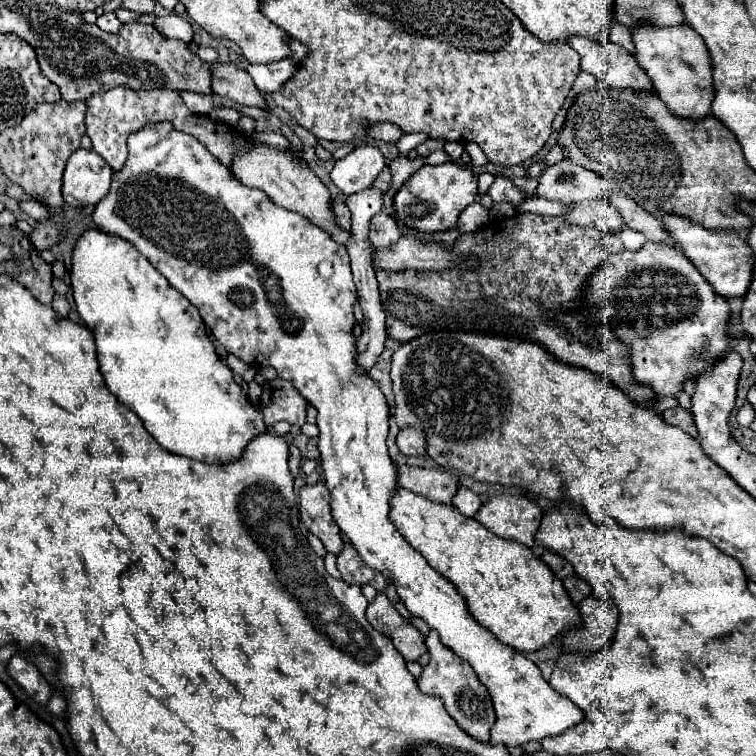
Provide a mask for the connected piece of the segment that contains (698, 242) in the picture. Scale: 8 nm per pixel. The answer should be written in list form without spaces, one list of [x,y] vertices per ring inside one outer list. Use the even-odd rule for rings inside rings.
[[[665,213],[661,217],[665,233],[677,243],[685,257],[689,257],[699,273],[713,285],[713,289],[723,297],[743,297],[751,283],[751,251],[739,237],[739,231],[727,229],[707,229],[691,219],[675,213]]]

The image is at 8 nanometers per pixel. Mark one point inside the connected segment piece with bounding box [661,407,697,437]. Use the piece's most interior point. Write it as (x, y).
(680, 417)

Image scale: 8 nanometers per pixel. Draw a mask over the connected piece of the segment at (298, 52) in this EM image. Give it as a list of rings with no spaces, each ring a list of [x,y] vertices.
[[[293,37],[289,39],[289,49],[291,49],[291,59],[295,63],[301,63],[305,59],[305,55],[307,55],[307,47],[305,45],[299,45],[299,41],[293,39]]]

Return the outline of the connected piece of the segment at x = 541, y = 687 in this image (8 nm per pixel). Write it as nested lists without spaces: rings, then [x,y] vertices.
[[[149,123],[145,127],[141,127],[139,131],[131,133],[127,137],[127,147],[129,147],[129,157],[123,165],[123,169],[115,171],[113,173],[113,181],[111,181],[111,189],[107,193],[107,197],[103,197],[97,205],[95,205],[95,211],[91,213],[91,221],[103,229],[105,233],[113,233],[113,235],[119,235],[127,241],[131,241],[147,259],[149,263],[169,281],[173,283],[173,287],[177,287],[201,313],[201,319],[203,323],[207,325],[207,329],[213,333],[213,337],[229,351],[229,353],[235,353],[241,361],[253,365],[253,367],[273,367],[281,379],[287,379],[293,383],[293,387],[297,387],[297,391],[301,395],[305,395],[307,403],[311,403],[319,415],[317,415],[317,427],[319,427],[319,451],[321,451],[321,459],[323,459],[323,471],[325,471],[325,485],[331,493],[331,509],[333,509],[333,519],[337,521],[337,525],[341,527],[341,531],[351,539],[353,547],[357,549],[357,553],[361,555],[361,559],[365,563],[369,563],[369,567],[373,567],[375,571],[381,571],[385,577],[389,577],[397,589],[397,595],[405,601],[407,609],[415,615],[415,617],[421,617],[431,629],[437,629],[437,633],[441,635],[443,643],[457,655],[461,657],[463,661],[467,661],[473,671],[477,673],[479,681],[487,687],[489,695],[491,695],[491,701],[493,701],[493,707],[495,707],[495,715],[497,715],[497,721],[495,725],[491,727],[491,741],[489,743],[503,743],[507,747],[519,747],[527,741],[541,741],[549,735],[559,735],[563,733],[565,729],[577,725],[581,719],[583,719],[583,711],[579,711],[579,707],[575,707],[567,697],[559,695],[555,689],[551,689],[551,685],[541,677],[541,671],[539,667],[529,661],[523,653],[515,651],[513,647],[501,643],[493,633],[489,633],[489,629],[485,629],[479,621],[473,619],[473,615],[469,613],[469,607],[465,605],[465,597],[457,591],[457,587],[445,579],[441,573],[437,573],[433,567],[429,567],[429,561],[419,553],[415,551],[407,541],[405,537],[395,529],[395,525],[389,521],[389,497],[395,489],[395,481],[397,481],[397,475],[395,475],[395,469],[393,469],[393,461],[387,453],[387,445],[385,445],[385,439],[387,439],[387,431],[389,431],[389,405],[385,401],[385,395],[381,393],[379,385],[371,379],[371,375],[357,363],[357,337],[353,333],[353,327],[355,327],[355,317],[353,317],[353,305],[355,305],[355,299],[357,299],[357,293],[355,293],[355,283],[353,283],[353,275],[351,275],[351,267],[349,267],[349,255],[345,251],[345,245],[339,245],[339,243],[333,243],[333,239],[317,225],[313,225],[307,217],[295,213],[295,211],[289,211],[285,207],[279,207],[275,205],[263,191],[259,189],[249,189],[245,187],[243,183],[237,181],[237,177],[233,175],[233,171],[219,163],[215,159],[215,155],[209,153],[209,149],[193,135],[189,133],[183,133],[183,131],[177,131],[171,123]]]

